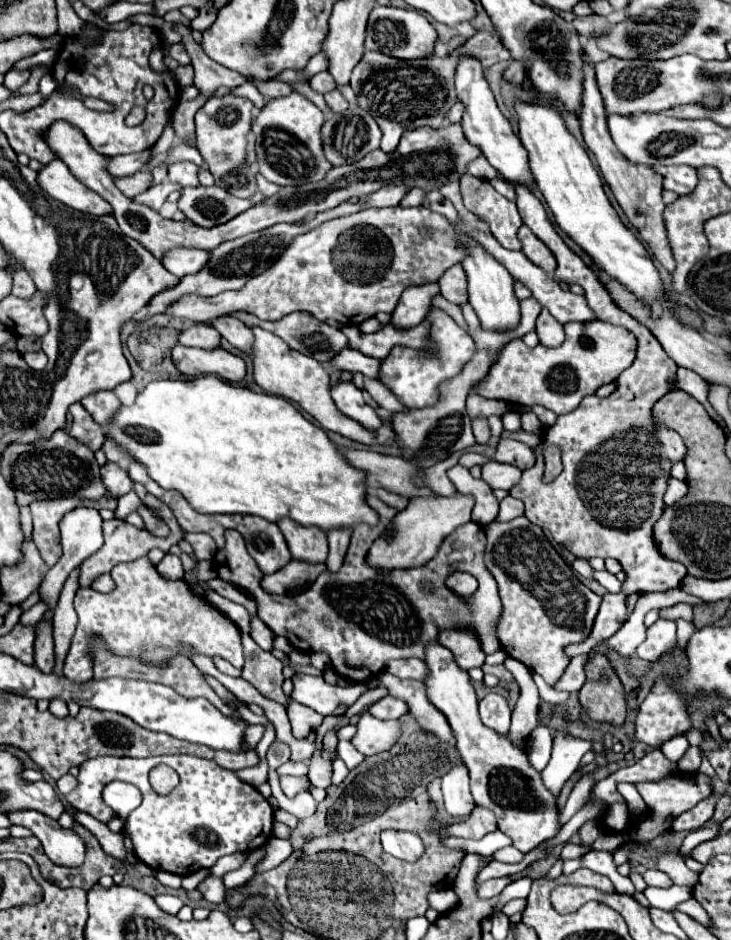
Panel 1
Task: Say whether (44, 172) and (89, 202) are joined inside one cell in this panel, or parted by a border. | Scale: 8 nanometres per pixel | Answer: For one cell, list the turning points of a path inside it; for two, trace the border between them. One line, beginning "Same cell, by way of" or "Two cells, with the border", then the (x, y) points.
Same cell, by way of (55, 188)

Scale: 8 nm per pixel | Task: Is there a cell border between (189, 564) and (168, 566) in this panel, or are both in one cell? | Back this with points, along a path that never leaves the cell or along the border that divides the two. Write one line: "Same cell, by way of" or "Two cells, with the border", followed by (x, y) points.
Two cells, with the border (169, 552), (172, 553), (172, 555), (176, 555), (180, 558), (180, 560), (182, 561), (182, 566), (186, 573)

